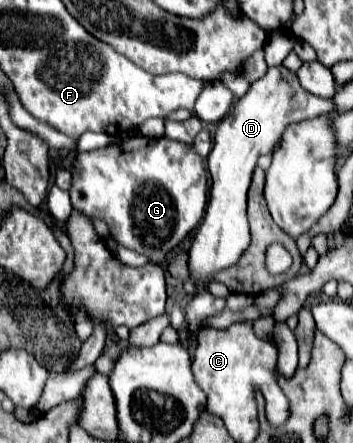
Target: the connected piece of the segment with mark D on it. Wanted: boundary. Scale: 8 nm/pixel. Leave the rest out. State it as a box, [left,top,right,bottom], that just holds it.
[184,66,336,336]

